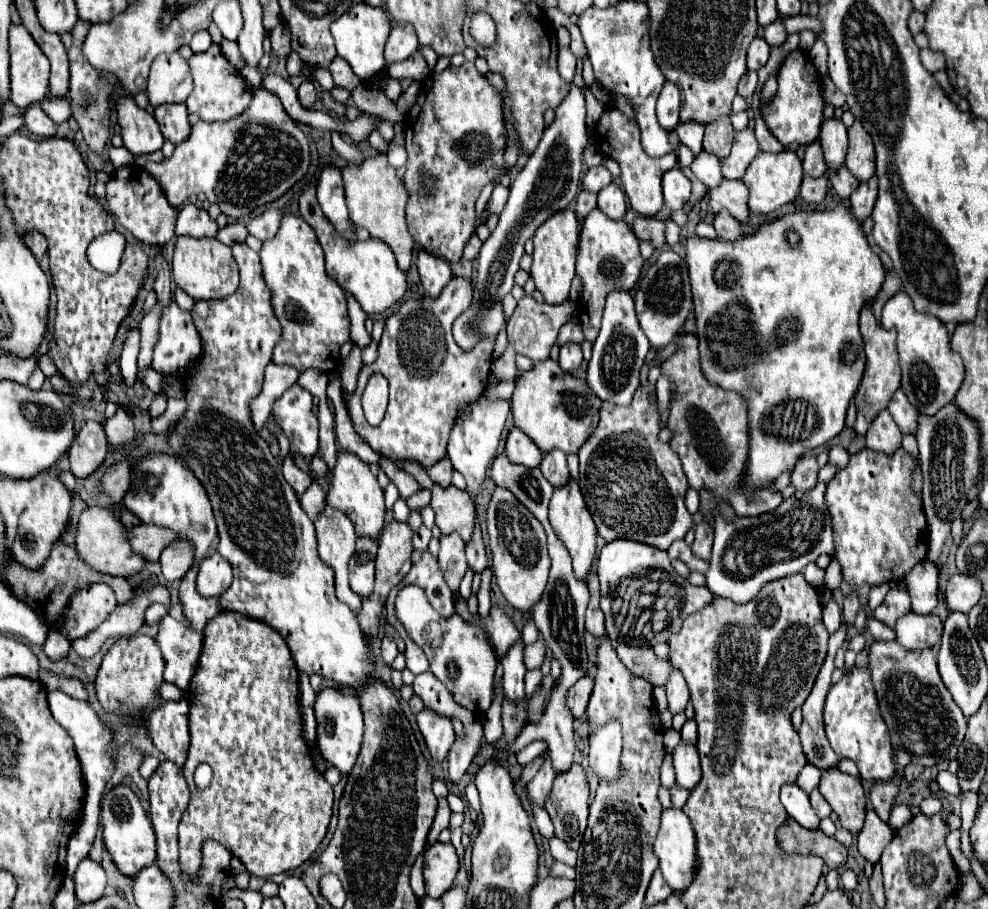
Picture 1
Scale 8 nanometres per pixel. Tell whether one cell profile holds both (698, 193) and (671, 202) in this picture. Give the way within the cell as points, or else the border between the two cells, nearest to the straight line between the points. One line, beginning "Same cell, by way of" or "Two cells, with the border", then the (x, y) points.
Two cells, with the border (678, 166), (681, 169), (681, 172), (683, 172), (683, 174), (686, 174), (687, 178), (691, 180), (692, 184), (691, 197), (687, 204)

